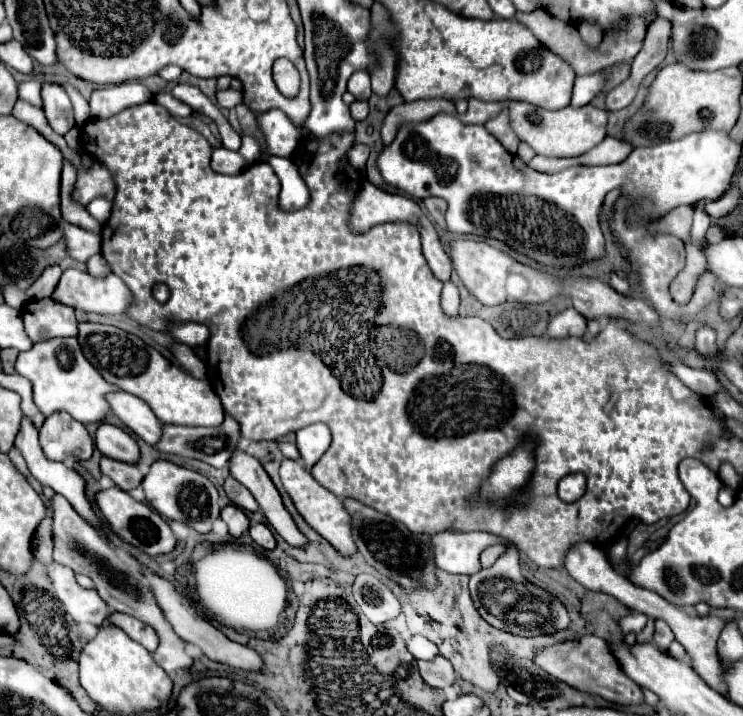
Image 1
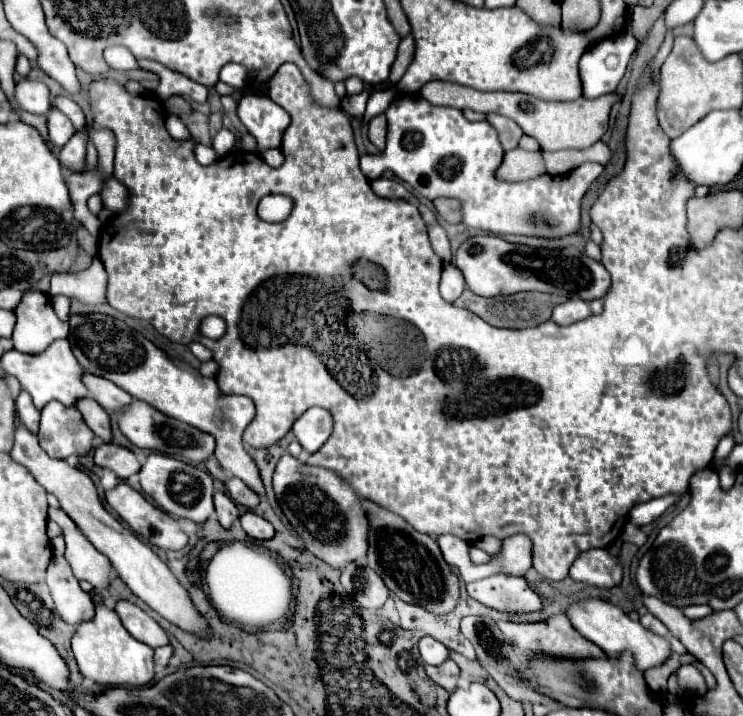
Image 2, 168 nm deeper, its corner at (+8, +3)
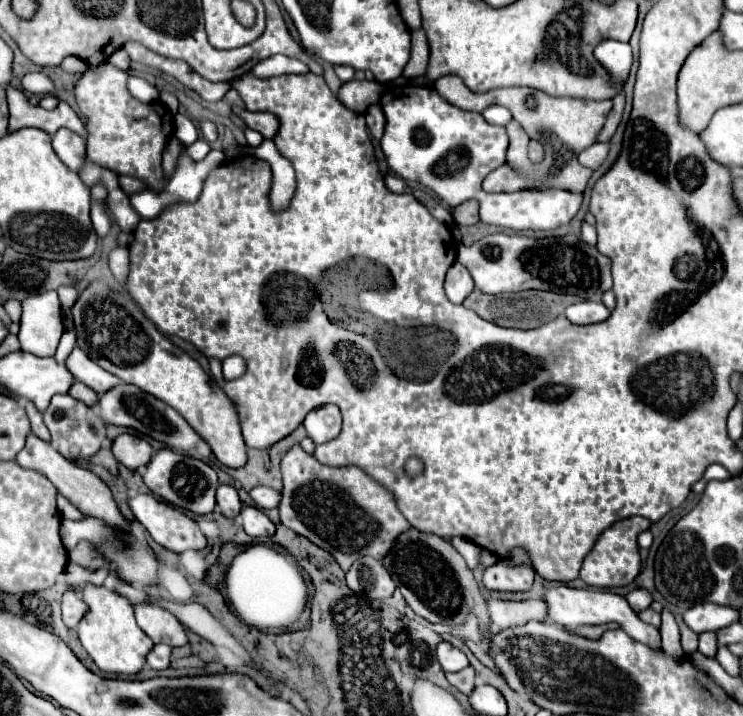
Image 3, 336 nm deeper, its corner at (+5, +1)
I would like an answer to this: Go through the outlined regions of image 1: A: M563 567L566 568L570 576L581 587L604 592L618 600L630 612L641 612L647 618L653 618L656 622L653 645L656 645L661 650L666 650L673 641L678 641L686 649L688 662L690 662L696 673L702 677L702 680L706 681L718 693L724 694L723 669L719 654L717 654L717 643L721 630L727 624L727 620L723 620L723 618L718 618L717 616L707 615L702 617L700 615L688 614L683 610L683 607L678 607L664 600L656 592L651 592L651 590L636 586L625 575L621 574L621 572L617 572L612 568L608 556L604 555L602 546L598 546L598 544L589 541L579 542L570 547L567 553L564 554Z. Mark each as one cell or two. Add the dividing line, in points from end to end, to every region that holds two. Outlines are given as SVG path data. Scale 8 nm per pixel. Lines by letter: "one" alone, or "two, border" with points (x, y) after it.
A: two, border (655, 621), (661, 619), (670, 628), (675, 640)

